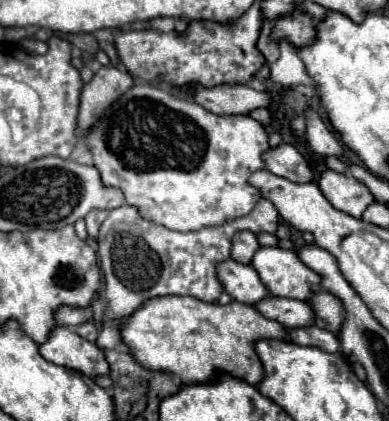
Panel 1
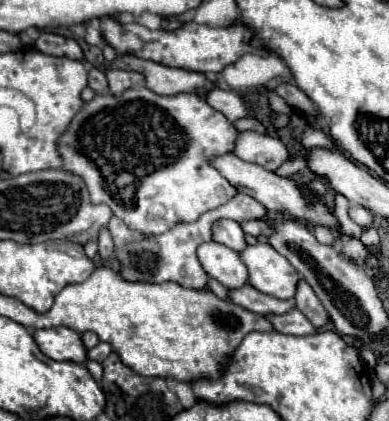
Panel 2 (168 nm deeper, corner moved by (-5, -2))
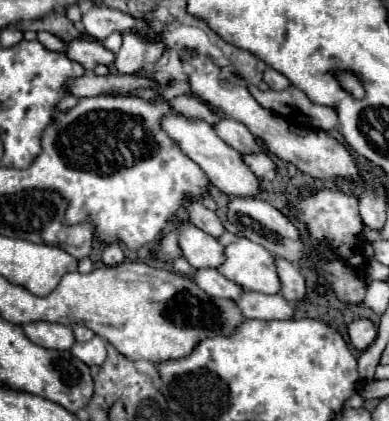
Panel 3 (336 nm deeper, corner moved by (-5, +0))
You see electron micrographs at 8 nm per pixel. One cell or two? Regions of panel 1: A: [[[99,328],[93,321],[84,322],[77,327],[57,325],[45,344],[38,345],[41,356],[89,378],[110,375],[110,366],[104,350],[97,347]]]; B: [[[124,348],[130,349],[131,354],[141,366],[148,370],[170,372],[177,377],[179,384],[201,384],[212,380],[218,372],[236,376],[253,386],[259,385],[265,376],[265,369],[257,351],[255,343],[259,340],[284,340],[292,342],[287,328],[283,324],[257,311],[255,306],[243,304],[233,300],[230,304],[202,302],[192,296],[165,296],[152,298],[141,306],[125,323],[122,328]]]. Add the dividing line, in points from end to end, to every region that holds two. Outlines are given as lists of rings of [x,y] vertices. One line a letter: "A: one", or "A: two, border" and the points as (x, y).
A: two, border (73, 328), (77, 335), (81, 335), (95, 343)
B: one

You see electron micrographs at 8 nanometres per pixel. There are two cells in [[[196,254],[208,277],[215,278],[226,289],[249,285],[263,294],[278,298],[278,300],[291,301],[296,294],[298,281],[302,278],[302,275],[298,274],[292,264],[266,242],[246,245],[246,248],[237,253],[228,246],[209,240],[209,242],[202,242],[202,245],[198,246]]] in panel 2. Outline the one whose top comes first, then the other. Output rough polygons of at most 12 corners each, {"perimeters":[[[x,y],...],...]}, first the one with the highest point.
{"perimeters":[[[209,240],[196,254],[226,289],[248,285],[235,250]],[[270,244],[238,252],[248,285],[294,299],[302,275]]]}

